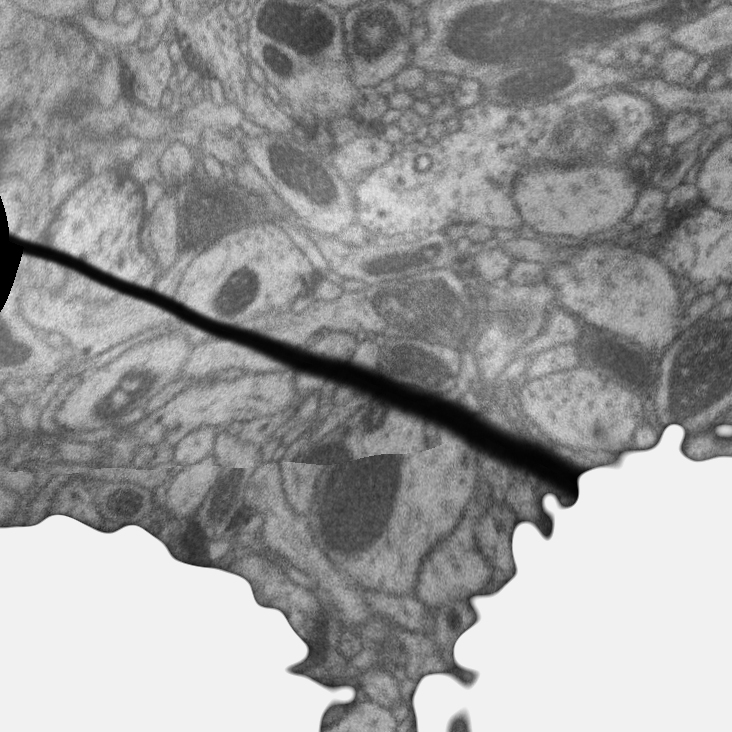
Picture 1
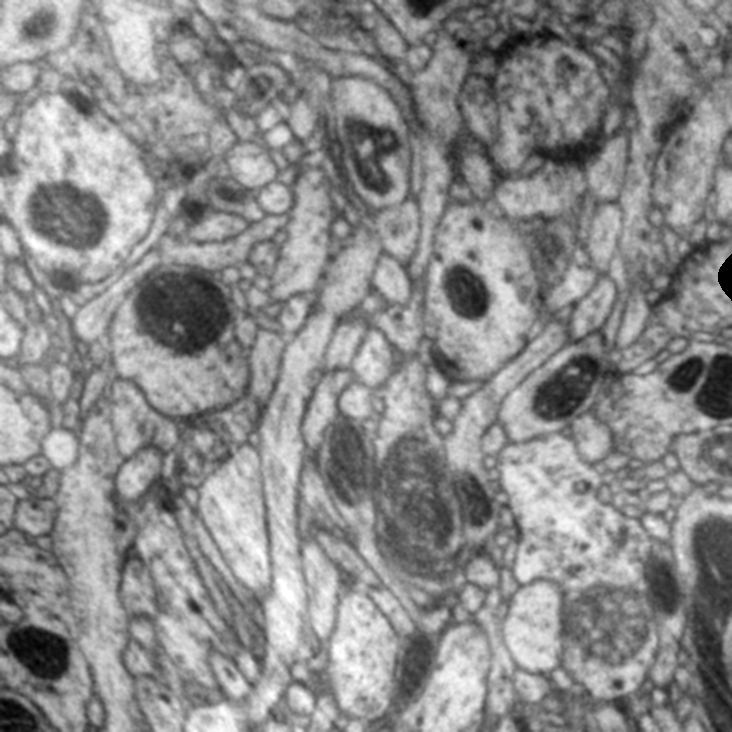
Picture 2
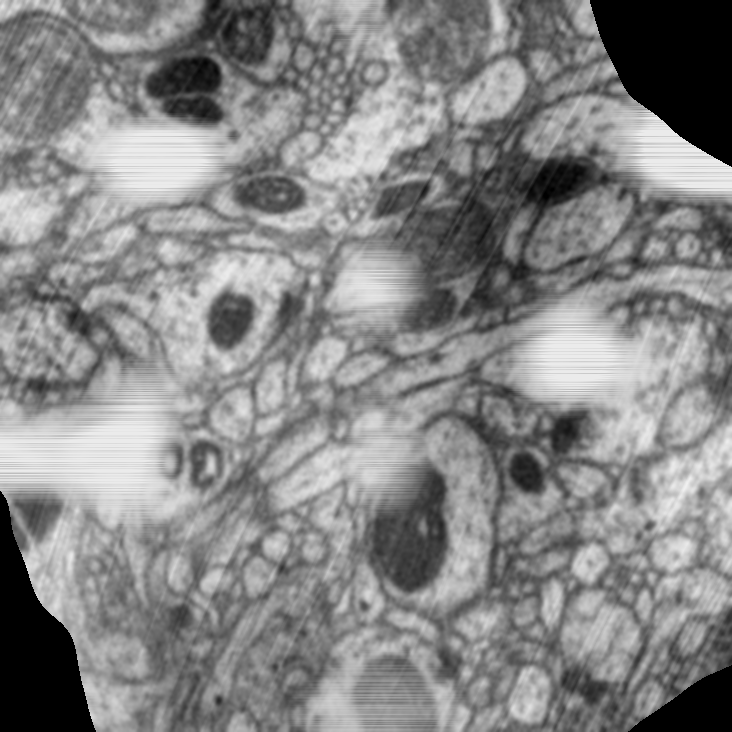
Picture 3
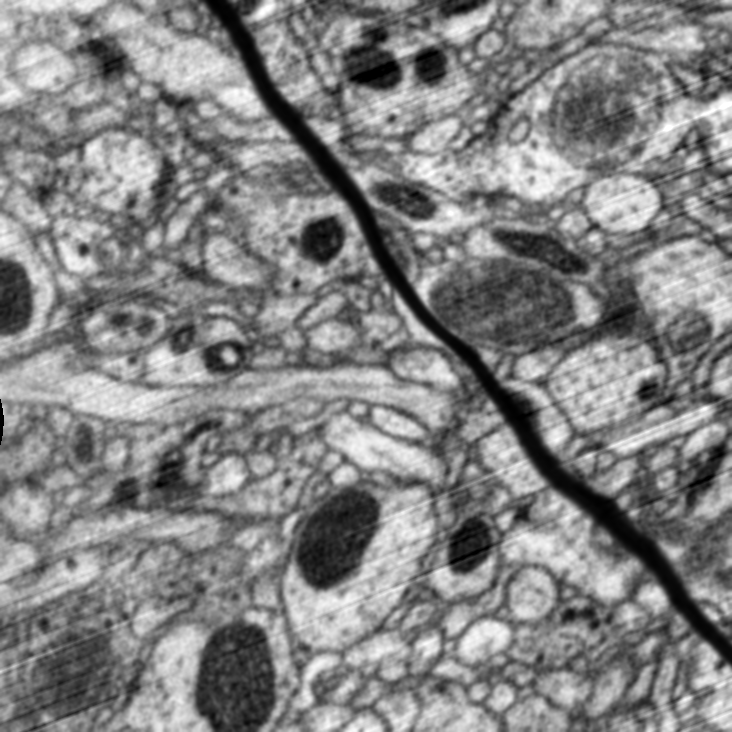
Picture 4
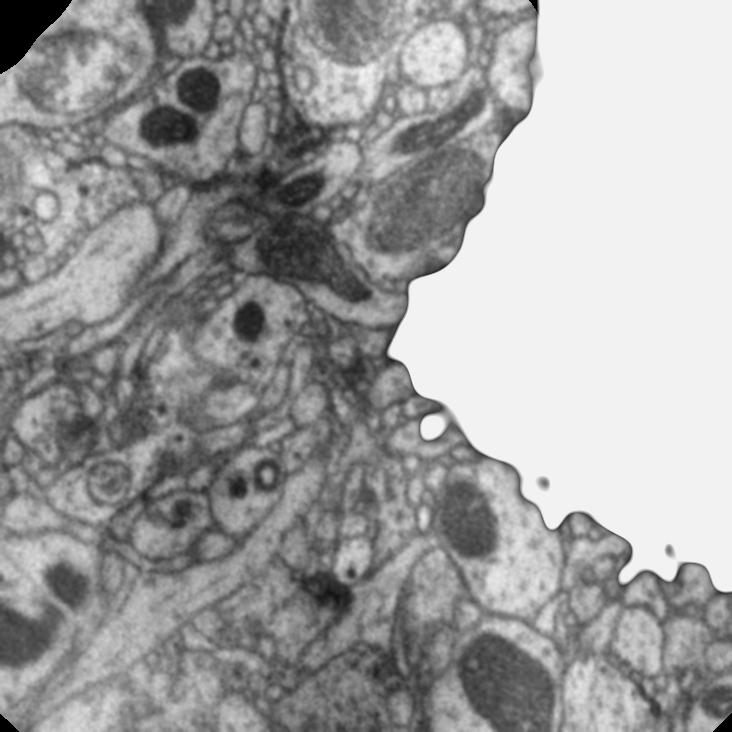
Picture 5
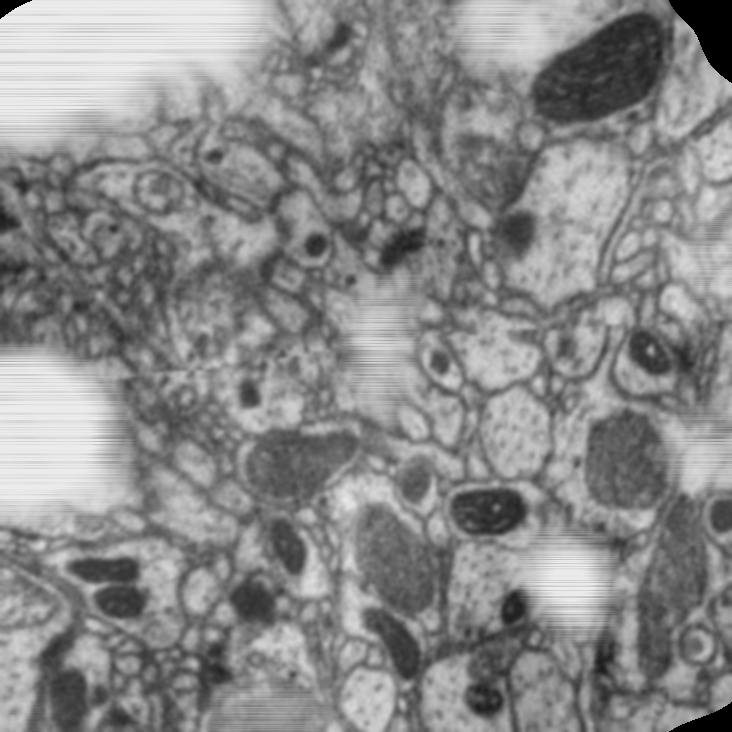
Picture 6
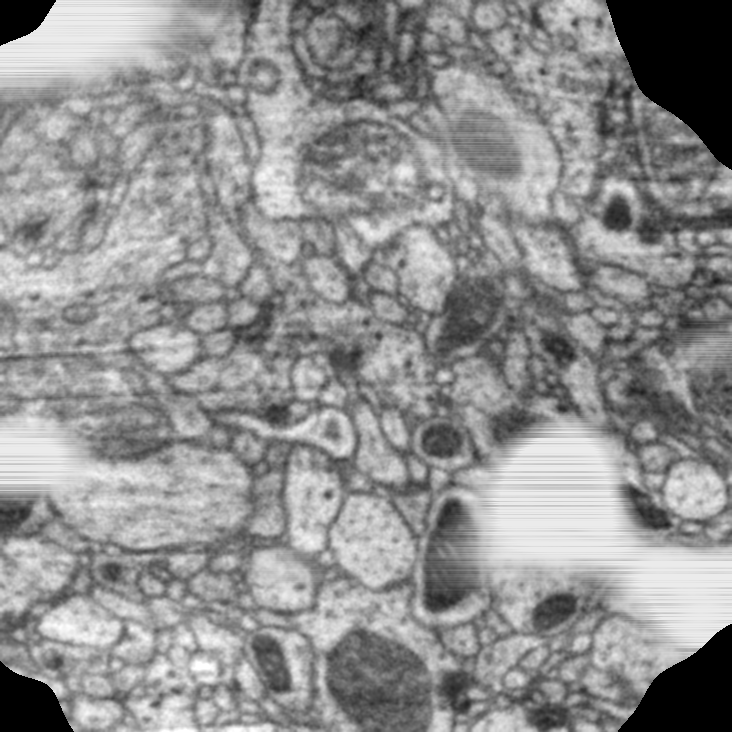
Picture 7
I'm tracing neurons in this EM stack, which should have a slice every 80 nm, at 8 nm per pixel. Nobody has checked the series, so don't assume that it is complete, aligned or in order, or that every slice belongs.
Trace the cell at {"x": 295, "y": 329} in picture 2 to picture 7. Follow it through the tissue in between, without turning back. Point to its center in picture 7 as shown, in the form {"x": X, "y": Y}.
{"x": 335, "y": 433}

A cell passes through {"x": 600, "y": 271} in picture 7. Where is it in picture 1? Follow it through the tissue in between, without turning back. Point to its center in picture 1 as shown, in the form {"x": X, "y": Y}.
{"x": 365, "y": 154}

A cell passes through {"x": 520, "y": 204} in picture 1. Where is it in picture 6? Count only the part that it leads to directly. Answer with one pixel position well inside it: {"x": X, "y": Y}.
{"x": 369, "y": 702}

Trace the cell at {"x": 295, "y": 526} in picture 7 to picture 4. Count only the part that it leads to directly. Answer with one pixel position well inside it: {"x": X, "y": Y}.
{"x": 371, "y": 450}

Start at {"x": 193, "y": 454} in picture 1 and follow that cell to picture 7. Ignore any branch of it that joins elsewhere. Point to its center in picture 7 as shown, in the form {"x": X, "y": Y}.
{"x": 167, "y": 351}

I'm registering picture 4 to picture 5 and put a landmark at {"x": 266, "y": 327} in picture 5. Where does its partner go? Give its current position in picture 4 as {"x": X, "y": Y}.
{"x": 345, "y": 251}

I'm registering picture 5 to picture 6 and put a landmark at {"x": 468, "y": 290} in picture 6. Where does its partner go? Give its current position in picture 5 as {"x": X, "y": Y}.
{"x": 424, "y": 458}

